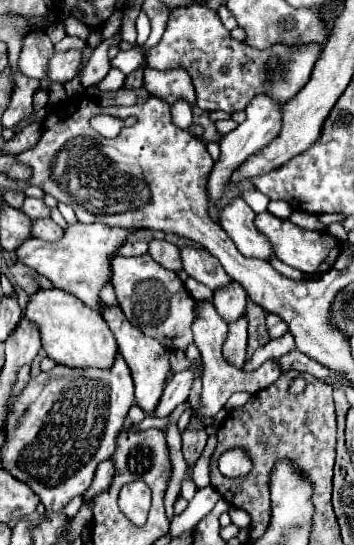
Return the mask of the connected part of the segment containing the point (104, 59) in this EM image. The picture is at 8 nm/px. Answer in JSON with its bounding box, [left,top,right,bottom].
[81,31,121,89]

